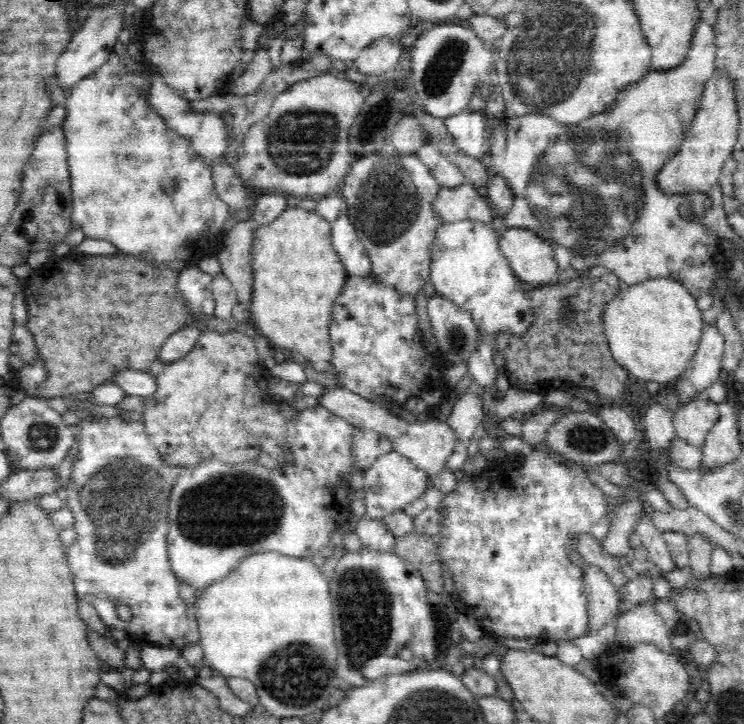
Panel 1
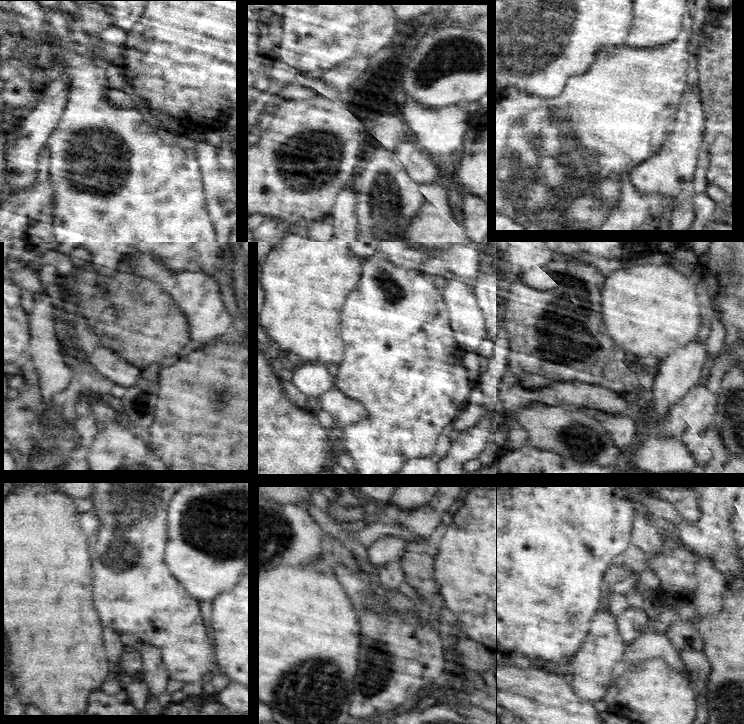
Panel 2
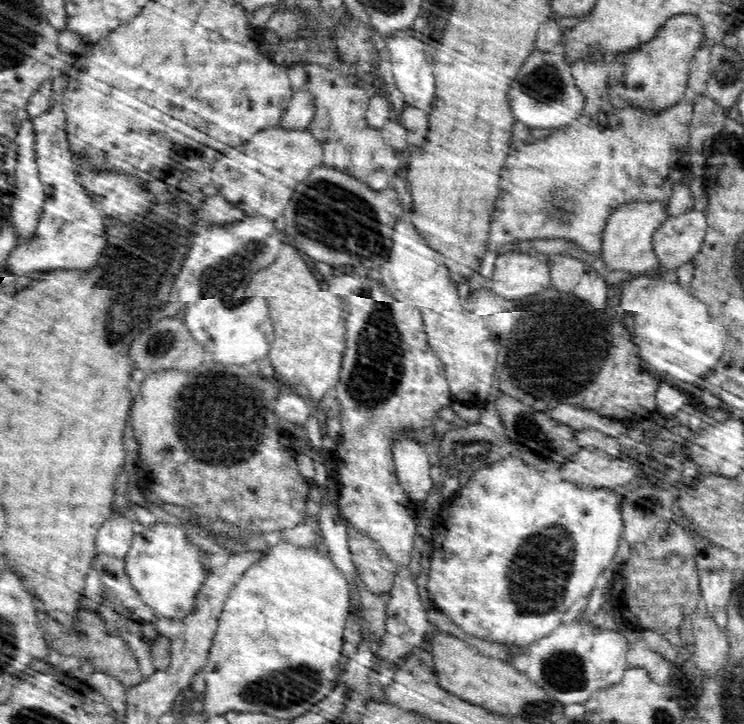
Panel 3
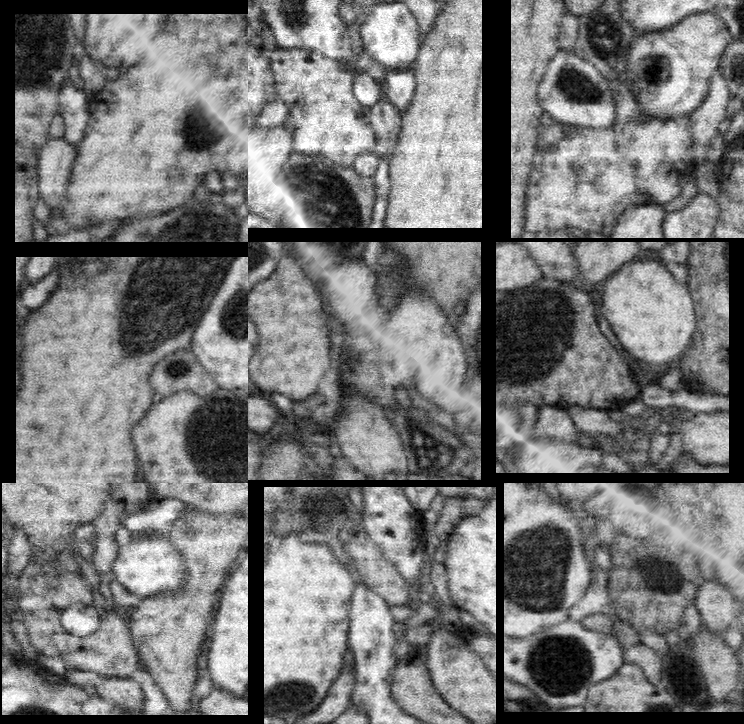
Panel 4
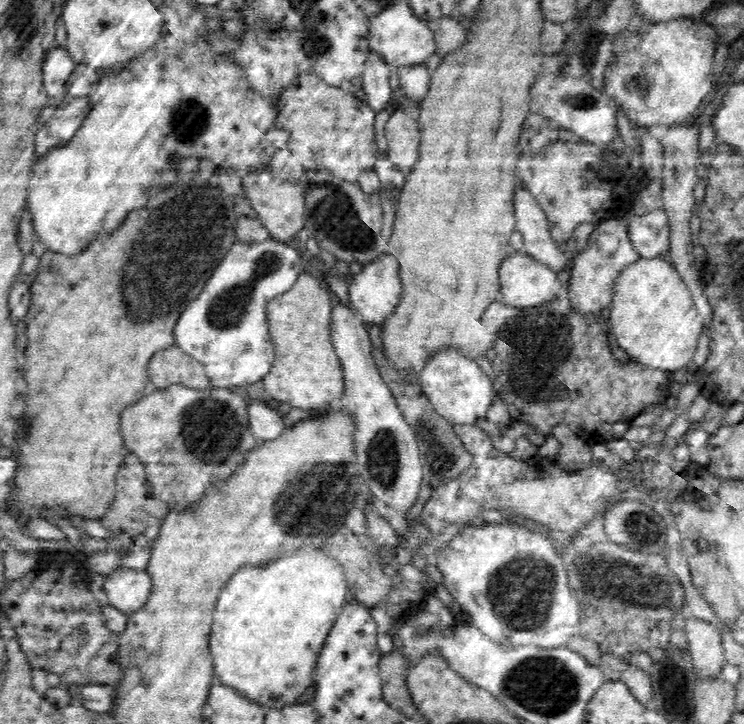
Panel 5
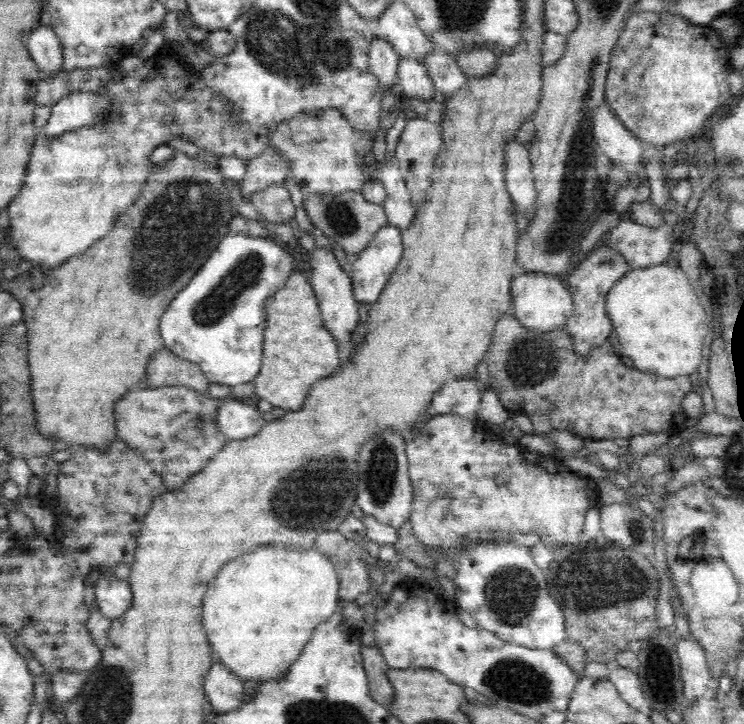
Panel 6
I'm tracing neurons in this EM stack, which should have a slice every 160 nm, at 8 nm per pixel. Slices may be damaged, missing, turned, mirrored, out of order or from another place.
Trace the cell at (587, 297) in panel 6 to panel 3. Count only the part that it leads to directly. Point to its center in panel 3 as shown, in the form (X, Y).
(628, 239)

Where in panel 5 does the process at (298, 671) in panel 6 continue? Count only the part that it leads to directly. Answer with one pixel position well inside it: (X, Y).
(349, 699)

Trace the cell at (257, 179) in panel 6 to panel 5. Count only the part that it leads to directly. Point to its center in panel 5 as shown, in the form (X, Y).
(288, 164)

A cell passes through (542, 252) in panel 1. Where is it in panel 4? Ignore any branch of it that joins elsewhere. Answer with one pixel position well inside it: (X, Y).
(507, 266)

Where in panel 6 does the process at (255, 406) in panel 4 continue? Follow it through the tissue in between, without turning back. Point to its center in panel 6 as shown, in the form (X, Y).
(236, 421)

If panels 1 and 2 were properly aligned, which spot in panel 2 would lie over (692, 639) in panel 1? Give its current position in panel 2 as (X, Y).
(701, 653)

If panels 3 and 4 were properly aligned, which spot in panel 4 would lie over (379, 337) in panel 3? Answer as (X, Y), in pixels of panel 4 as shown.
(362, 336)

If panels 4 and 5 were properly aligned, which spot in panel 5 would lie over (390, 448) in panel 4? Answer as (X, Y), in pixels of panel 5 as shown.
(408, 453)

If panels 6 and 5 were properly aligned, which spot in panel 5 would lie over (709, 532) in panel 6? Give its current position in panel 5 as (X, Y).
(717, 539)

